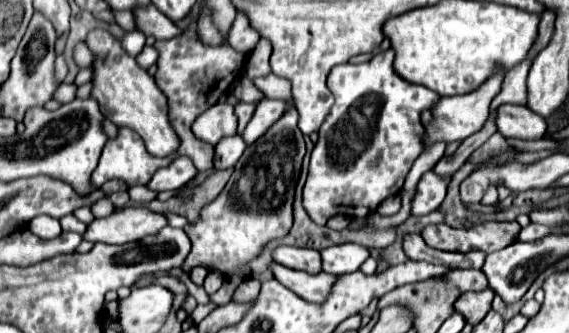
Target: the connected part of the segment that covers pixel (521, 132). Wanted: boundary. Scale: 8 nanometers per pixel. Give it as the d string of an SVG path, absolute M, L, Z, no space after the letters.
M503 104L495 114L497 132L505 138L517 140L539 140L547 132L547 122L533 114L527 106L519 104Z

